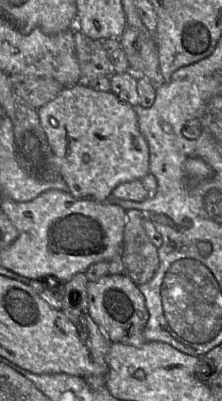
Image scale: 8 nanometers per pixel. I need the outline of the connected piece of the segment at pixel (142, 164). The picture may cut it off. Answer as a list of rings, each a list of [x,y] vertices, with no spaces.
[[[79,83],[71,87],[65,87],[62,91],[59,92],[56,98],[38,108],[37,112],[41,127],[44,130],[48,143],[53,151],[54,161],[59,170],[59,176],[66,183],[67,192],[71,196],[77,199],[89,199],[97,202],[106,202],[110,198],[112,190],[115,187],[125,182],[141,180],[149,173],[148,143],[146,138],[139,130],[138,118],[134,107],[128,102],[120,100],[119,97],[111,91],[96,91],[84,84]]]

